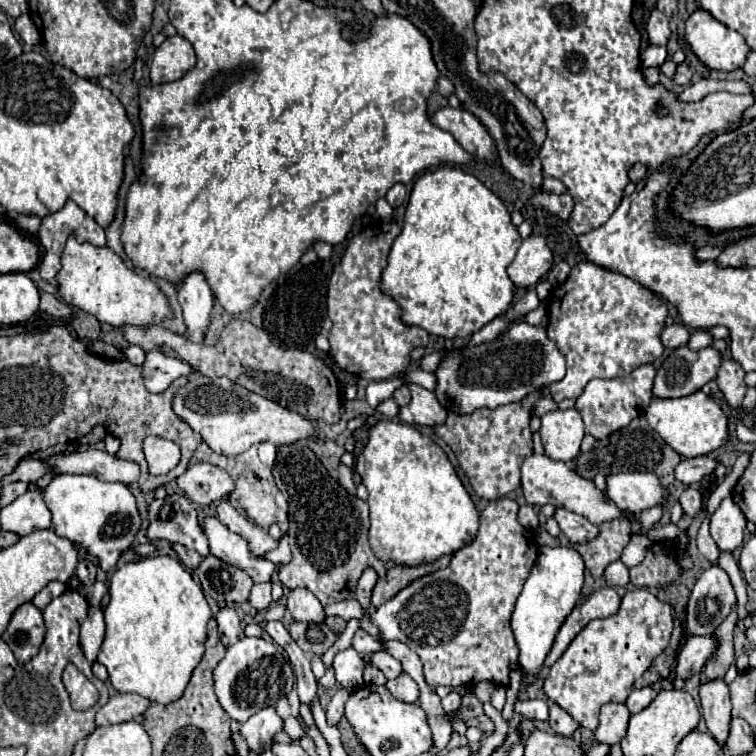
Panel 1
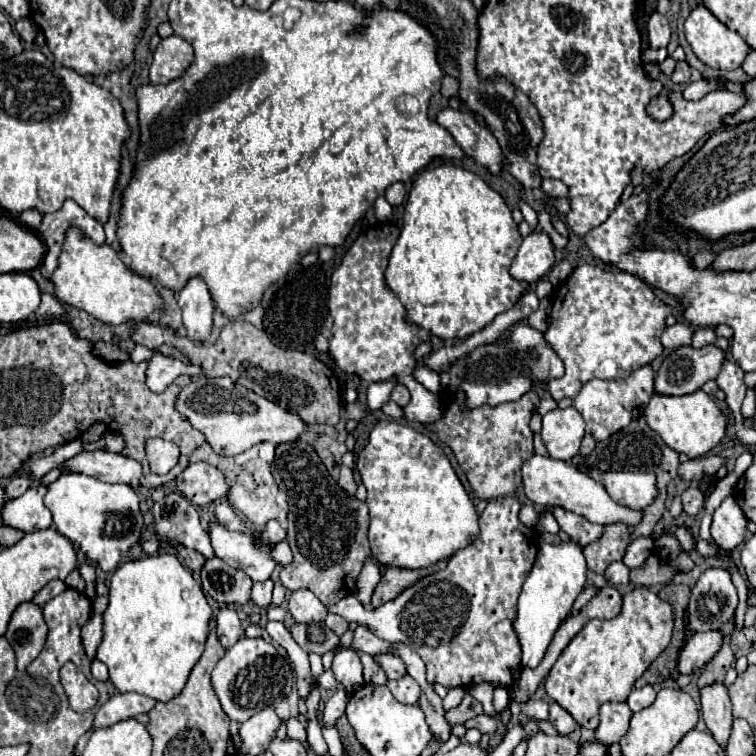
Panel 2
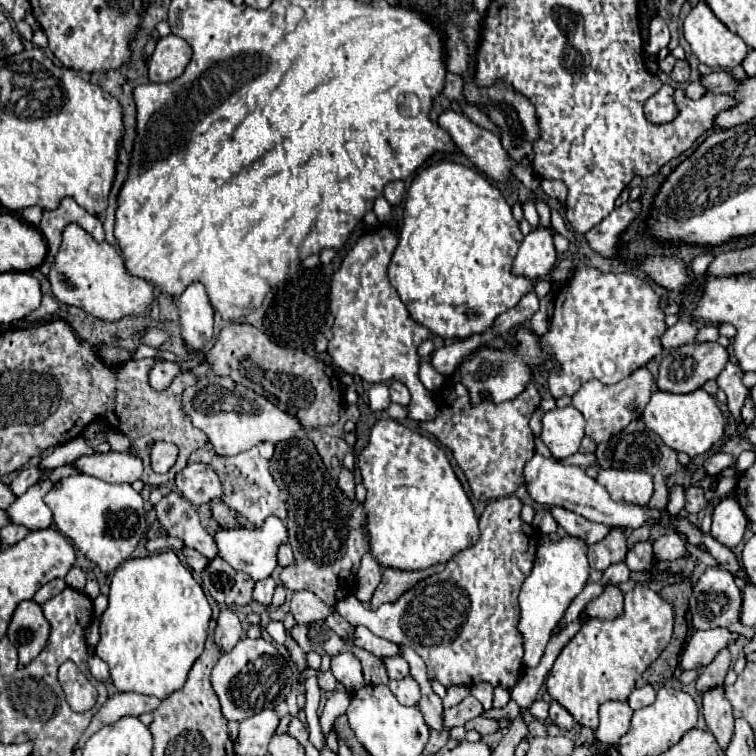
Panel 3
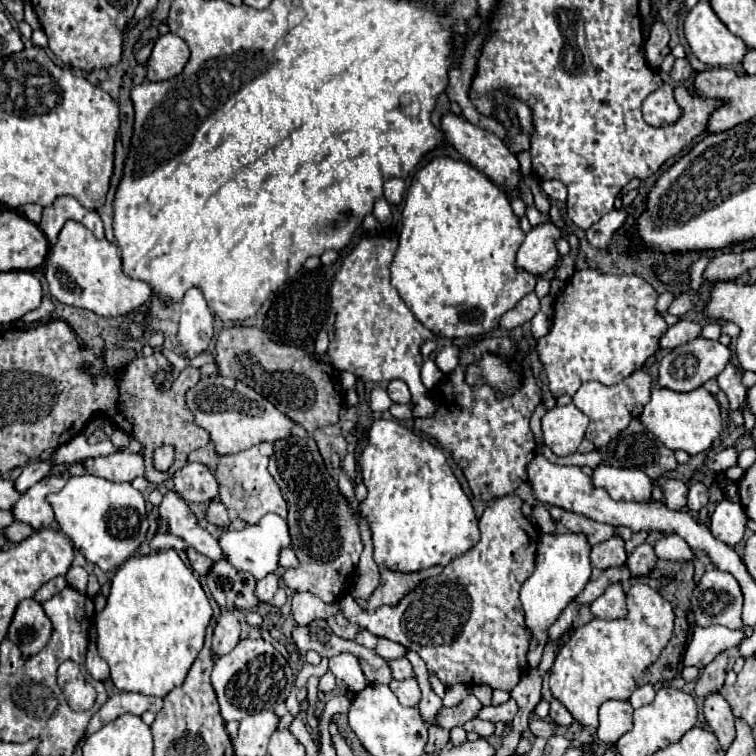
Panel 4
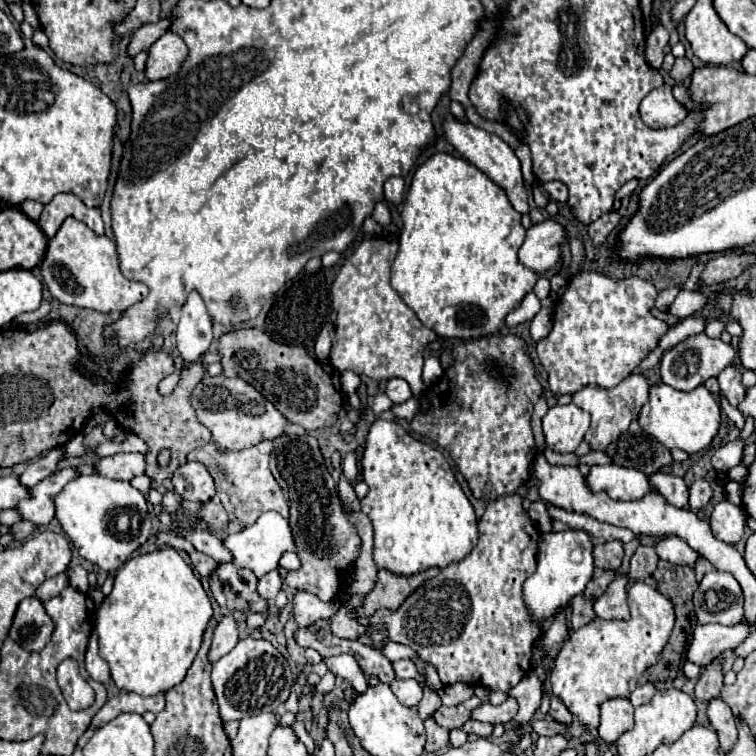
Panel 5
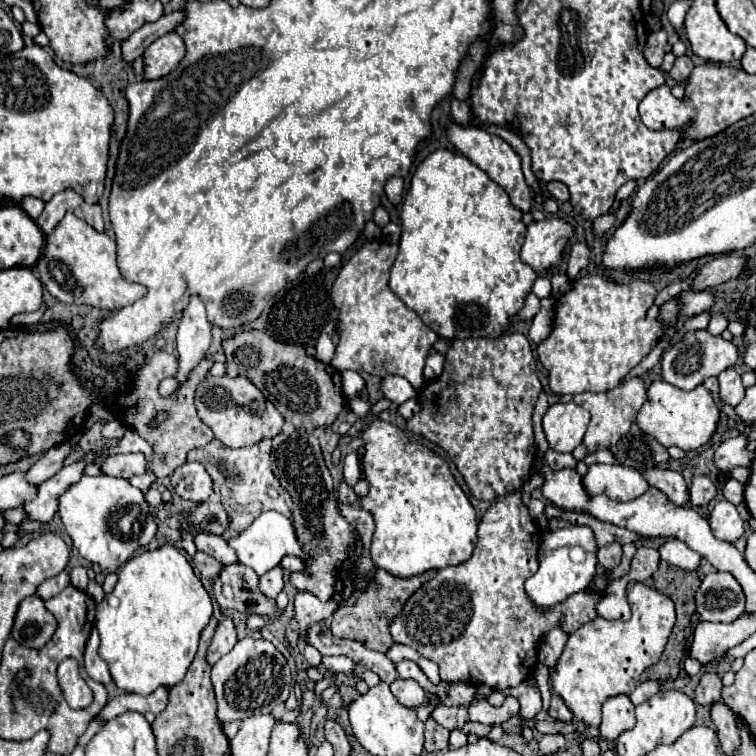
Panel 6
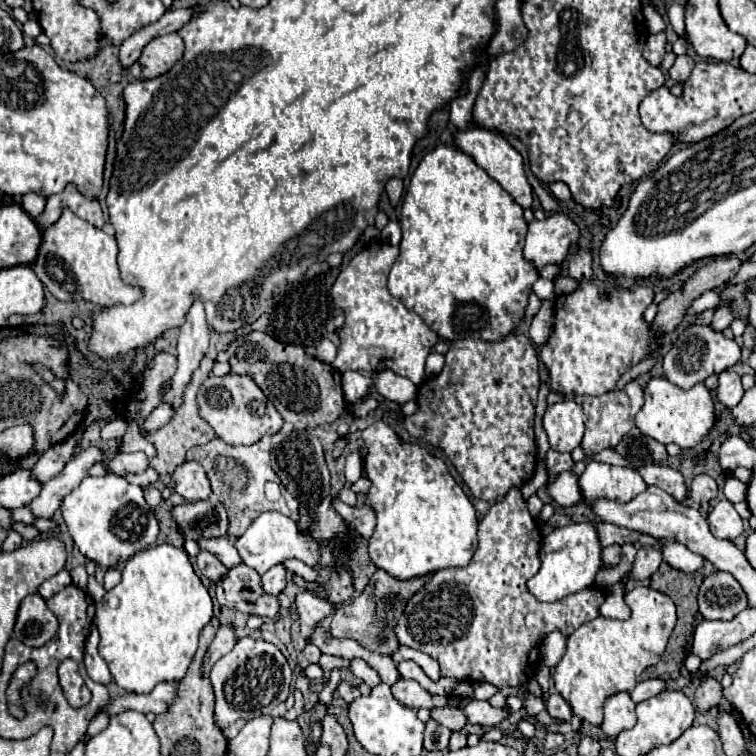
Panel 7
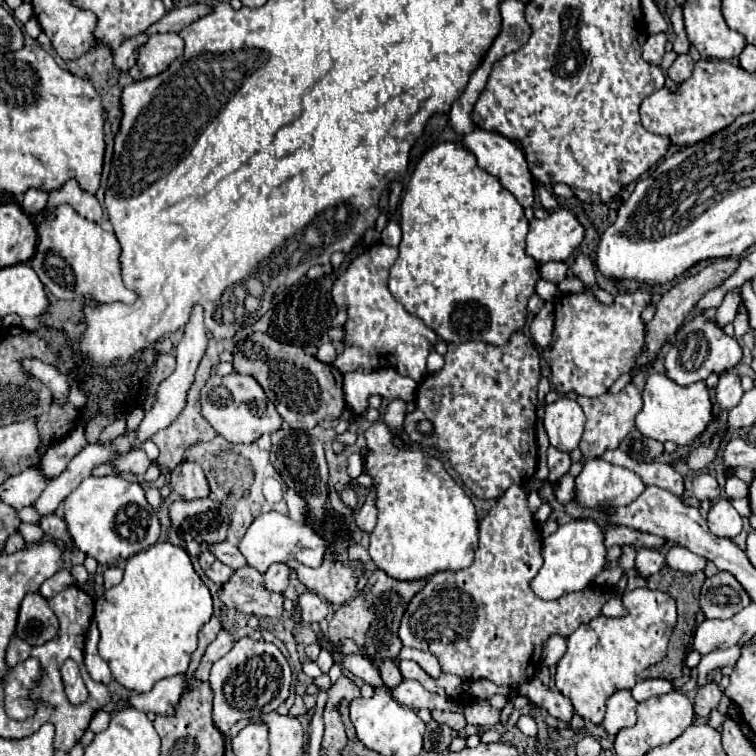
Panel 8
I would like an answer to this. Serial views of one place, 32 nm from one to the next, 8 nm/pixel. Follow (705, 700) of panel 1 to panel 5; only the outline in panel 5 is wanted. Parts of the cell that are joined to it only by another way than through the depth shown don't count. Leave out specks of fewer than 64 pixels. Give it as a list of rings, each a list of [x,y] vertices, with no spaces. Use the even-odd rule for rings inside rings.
[[[720,696],[710,698],[706,716],[710,720],[710,726],[718,734],[720,748],[724,752],[728,752],[728,748],[732,748],[732,744],[736,742],[736,718],[734,718],[730,706]]]

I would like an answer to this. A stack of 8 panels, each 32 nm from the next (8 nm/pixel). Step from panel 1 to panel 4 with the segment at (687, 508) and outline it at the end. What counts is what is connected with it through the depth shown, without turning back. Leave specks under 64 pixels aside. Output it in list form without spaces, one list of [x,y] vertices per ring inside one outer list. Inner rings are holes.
[[[700,482],[692,484],[690,490],[688,490],[688,504],[686,504],[686,508],[696,514],[696,512],[700,512],[706,504],[708,504],[708,488],[706,488],[704,484],[700,484]]]

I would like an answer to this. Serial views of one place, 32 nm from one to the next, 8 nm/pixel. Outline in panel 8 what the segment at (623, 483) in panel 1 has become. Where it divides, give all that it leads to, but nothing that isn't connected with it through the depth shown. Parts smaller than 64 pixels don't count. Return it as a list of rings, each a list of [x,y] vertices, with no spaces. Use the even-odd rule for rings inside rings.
[[[584,460],[584,470],[576,476],[576,502],[594,508],[602,502],[626,506],[644,492],[642,478],[622,466],[604,460]]]

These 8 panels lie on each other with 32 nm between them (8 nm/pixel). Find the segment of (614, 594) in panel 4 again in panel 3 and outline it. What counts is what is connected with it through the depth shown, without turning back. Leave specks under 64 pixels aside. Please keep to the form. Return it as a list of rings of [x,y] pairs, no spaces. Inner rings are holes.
[[[606,586],[604,592],[594,598],[586,608],[584,608],[584,616],[586,618],[602,618],[602,620],[610,620],[620,616],[624,608],[624,596],[620,592],[618,586]]]

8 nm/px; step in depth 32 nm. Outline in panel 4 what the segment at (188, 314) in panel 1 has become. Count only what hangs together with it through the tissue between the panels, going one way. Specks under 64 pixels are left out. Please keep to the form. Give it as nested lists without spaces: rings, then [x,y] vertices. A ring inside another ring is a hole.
[[[192,286],[184,294],[178,306],[180,306],[180,332],[178,332],[180,348],[186,354],[186,358],[194,358],[200,352],[204,352],[210,344],[214,316],[208,308],[202,290],[196,286]]]

